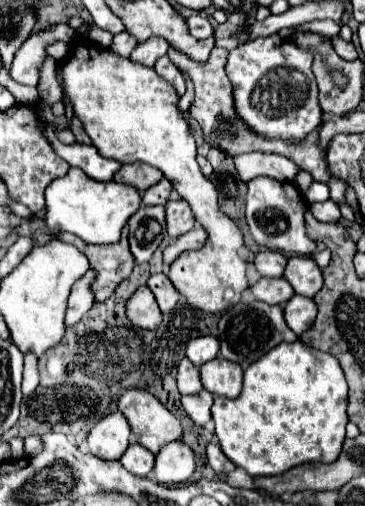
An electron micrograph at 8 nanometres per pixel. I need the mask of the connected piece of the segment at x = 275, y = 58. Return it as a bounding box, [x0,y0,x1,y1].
[227,35,323,145]

